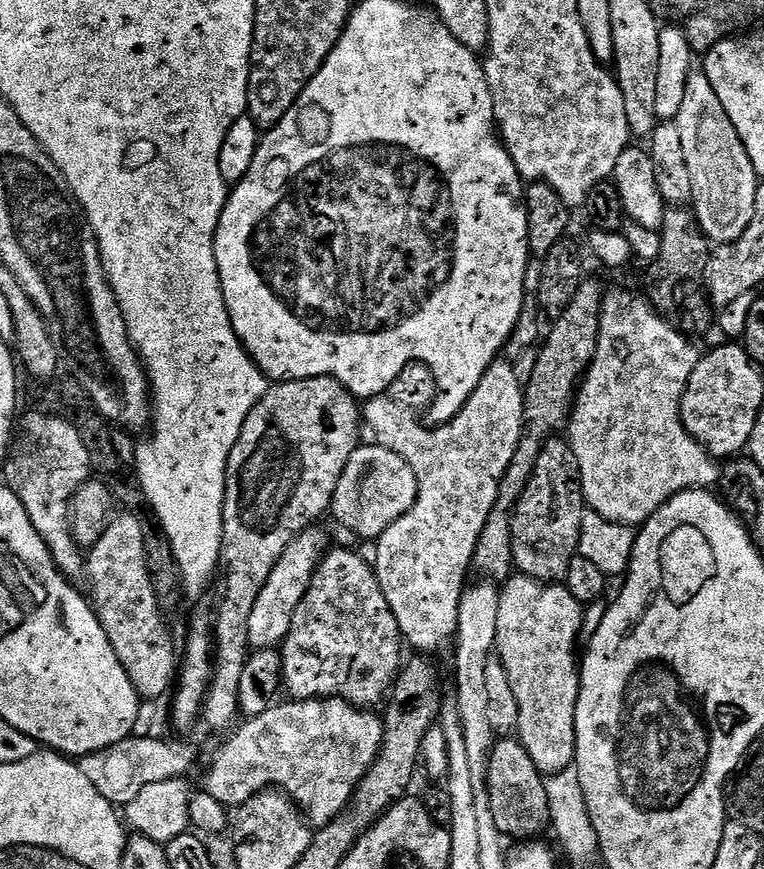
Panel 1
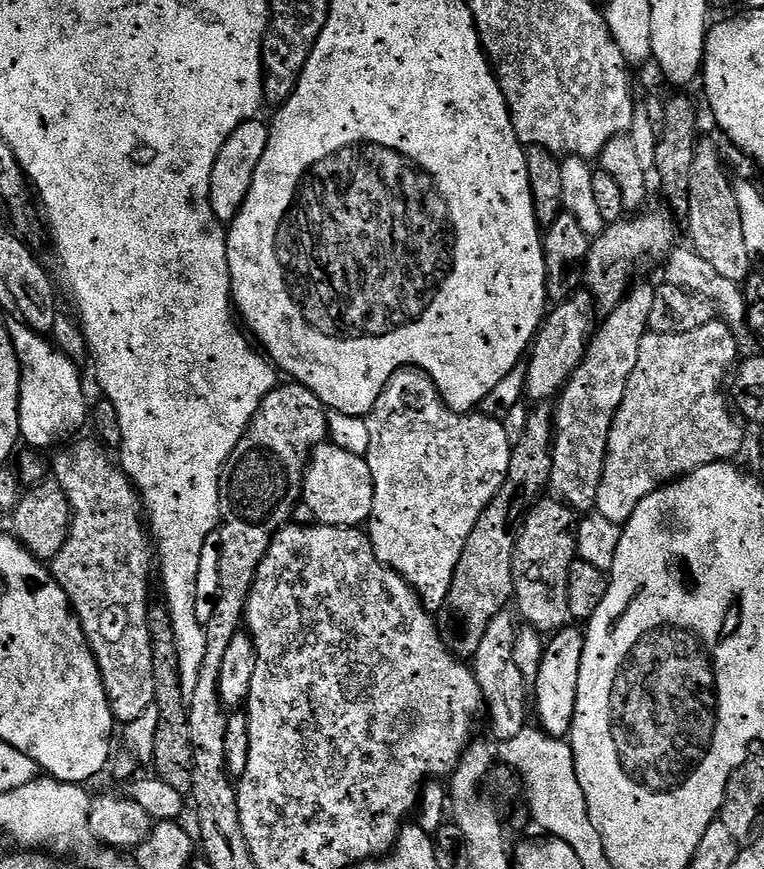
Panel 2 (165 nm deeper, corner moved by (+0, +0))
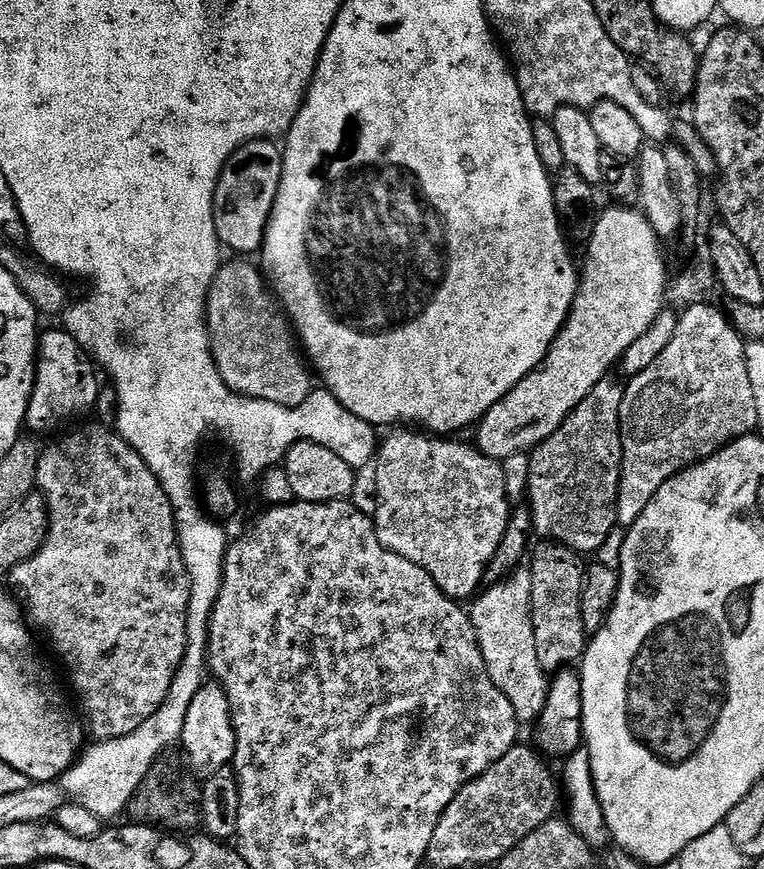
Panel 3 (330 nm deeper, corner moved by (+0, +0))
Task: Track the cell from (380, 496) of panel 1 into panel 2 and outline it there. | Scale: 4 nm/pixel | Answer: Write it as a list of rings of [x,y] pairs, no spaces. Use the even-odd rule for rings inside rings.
[[[331,442],[320,444],[312,452],[312,459],[308,461],[308,470],[304,473],[302,504],[312,511],[313,521],[339,528],[360,528],[367,525],[374,506],[374,494],[374,478],[370,474],[370,466],[365,457],[340,449],[338,445]]]

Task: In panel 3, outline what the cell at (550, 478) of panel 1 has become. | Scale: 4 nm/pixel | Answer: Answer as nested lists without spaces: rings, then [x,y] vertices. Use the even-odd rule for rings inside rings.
[[[551,542],[541,545],[530,556],[534,646],[538,650],[542,670],[555,674],[575,665],[584,654],[586,635],[582,622],[582,592],[586,568],[584,564],[580,565],[581,557],[572,549]]]

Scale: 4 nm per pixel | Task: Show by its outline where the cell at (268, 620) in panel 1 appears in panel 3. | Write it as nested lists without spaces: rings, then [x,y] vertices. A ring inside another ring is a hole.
[[[205,682],[198,694],[194,694],[194,702],[190,702],[190,710],[186,714],[186,726],[180,735],[180,744],[184,748],[186,767],[197,778],[218,774],[218,770],[229,767],[235,761],[236,731],[232,725],[228,693],[221,685]]]

